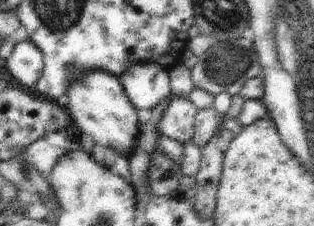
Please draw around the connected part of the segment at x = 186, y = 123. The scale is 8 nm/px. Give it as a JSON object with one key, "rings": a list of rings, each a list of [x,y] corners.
{"rings":[[[172,95],[166,111],[162,111],[156,127],[158,133],[176,139],[180,145],[188,141],[194,135],[194,117],[196,117],[196,107],[188,97],[182,95]]]}

